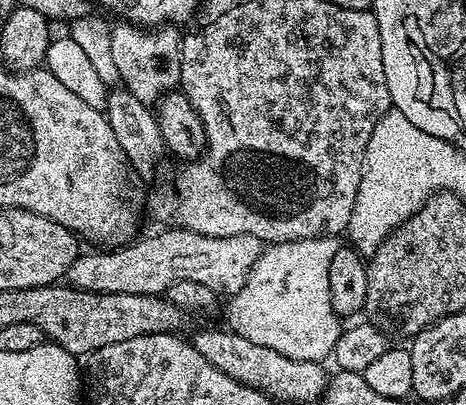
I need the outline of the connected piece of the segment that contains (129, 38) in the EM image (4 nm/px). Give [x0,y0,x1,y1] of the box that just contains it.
[110,24,181,104]

